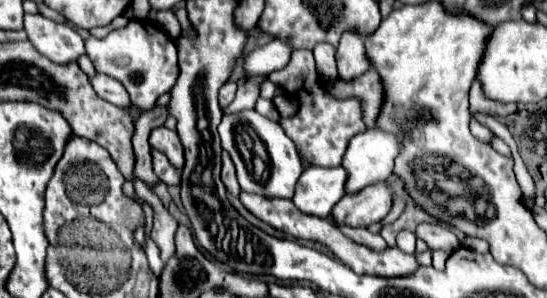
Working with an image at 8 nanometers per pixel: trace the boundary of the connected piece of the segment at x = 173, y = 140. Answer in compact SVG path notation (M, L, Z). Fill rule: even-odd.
M165 126L153 128L153 132L149 136L149 142L151 142L151 148L163 150L167 154L167 158L173 162L175 168L181 168L181 164L185 162L183 160L183 146L181 146L175 130L169 130Z

